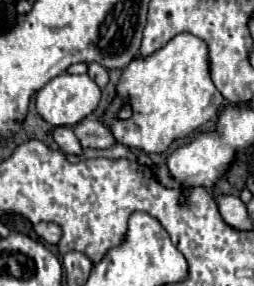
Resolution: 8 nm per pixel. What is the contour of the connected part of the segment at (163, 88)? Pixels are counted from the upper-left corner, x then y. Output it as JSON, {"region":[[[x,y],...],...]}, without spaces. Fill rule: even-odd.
{"region":[[[177,34],[173,40],[169,40],[161,50],[145,56],[145,58],[135,58],[121,74],[117,88],[115,88],[115,98],[103,112],[103,126],[107,126],[113,134],[113,138],[131,148],[131,150],[141,150],[145,154],[159,154],[165,152],[175,140],[187,138],[191,132],[195,132],[199,126],[209,122],[211,118],[217,116],[221,104],[225,104],[225,98],[217,92],[217,88],[211,82],[209,76],[209,62],[207,62],[207,46],[203,40],[199,40],[193,34]],[[129,104],[131,106],[131,116],[129,118],[119,118],[119,110]]]}

